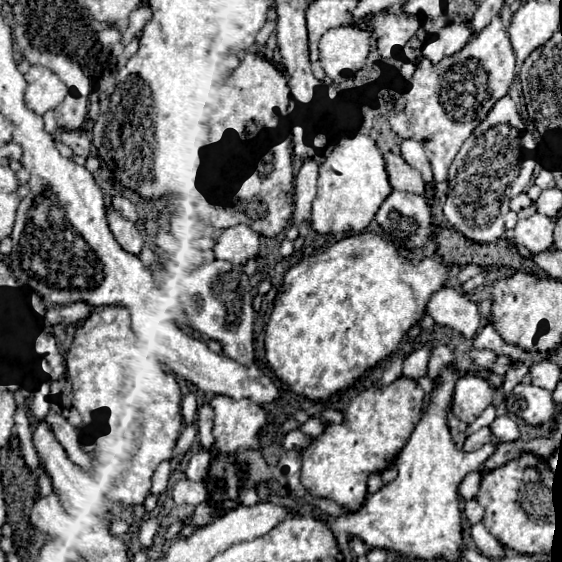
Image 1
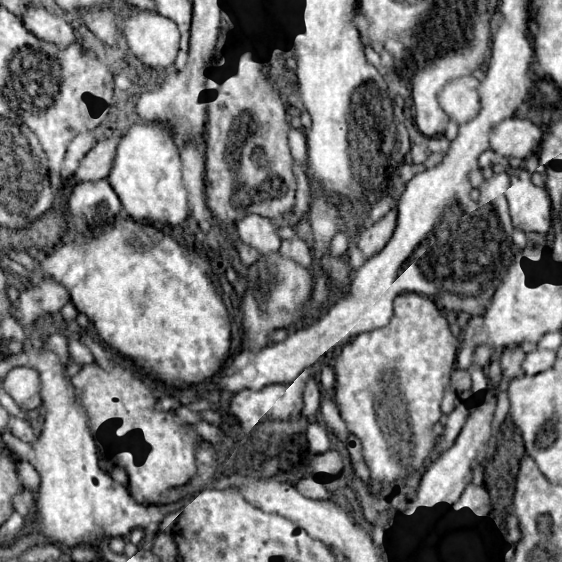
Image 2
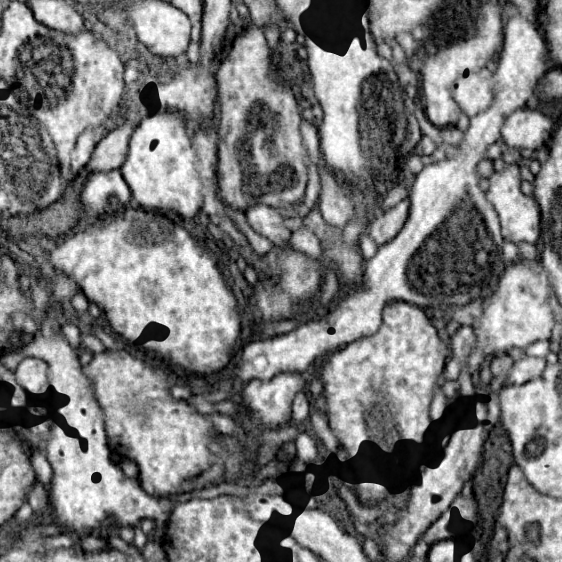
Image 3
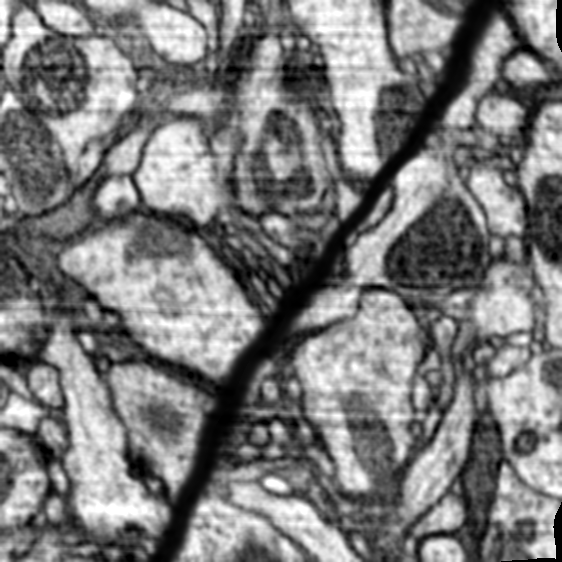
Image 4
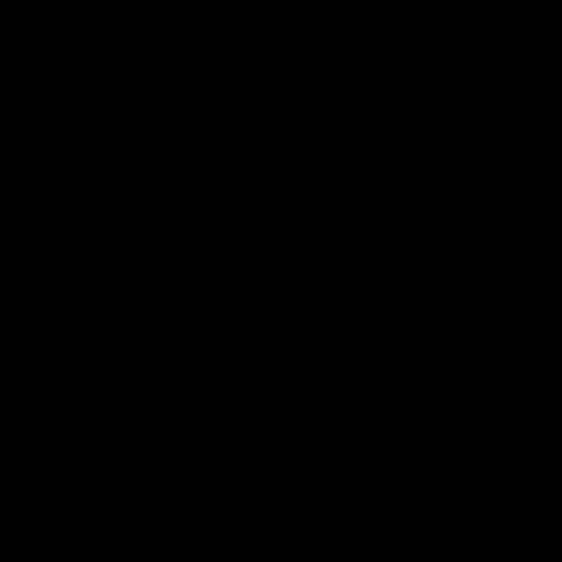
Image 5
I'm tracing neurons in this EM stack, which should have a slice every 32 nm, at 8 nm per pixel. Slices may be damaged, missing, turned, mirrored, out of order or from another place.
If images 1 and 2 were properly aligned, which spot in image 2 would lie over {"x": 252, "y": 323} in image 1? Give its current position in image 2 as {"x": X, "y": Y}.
{"x": 243, "y": 313}

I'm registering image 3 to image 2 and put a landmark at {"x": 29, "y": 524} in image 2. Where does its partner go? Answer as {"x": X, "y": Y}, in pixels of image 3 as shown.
{"x": 40, "y": 515}

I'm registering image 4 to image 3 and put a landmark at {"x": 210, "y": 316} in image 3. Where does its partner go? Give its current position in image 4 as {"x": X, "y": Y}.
{"x": 239, "y": 333}

